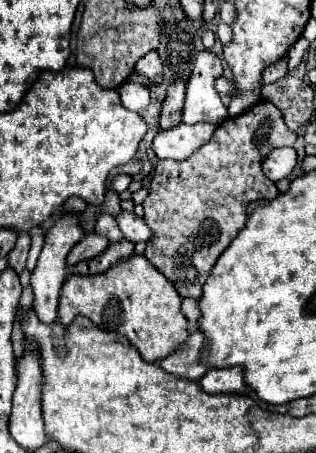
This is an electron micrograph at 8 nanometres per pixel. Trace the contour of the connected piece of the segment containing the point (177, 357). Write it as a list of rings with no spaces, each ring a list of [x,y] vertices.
[[[196,331],[176,351],[172,351],[168,357],[160,359],[158,365],[162,369],[166,369],[168,373],[174,373],[186,381],[198,381],[208,371],[208,367],[198,363],[198,353],[200,353],[202,343],[204,343],[204,335]]]

